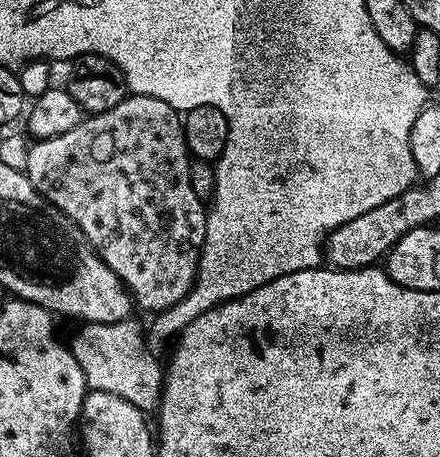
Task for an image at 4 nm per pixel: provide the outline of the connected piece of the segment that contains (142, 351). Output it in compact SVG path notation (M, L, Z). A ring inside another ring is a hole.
M133 320L117 321L116 323L89 323L83 324L82 329L72 340L72 348L76 359L80 363L80 371L84 371L87 390L108 391L108 395L120 395L120 399L128 399L132 407L143 411L154 411L158 402L162 400L162 379L164 365L154 358L152 350L146 346L146 337L138 325L133 325Z

